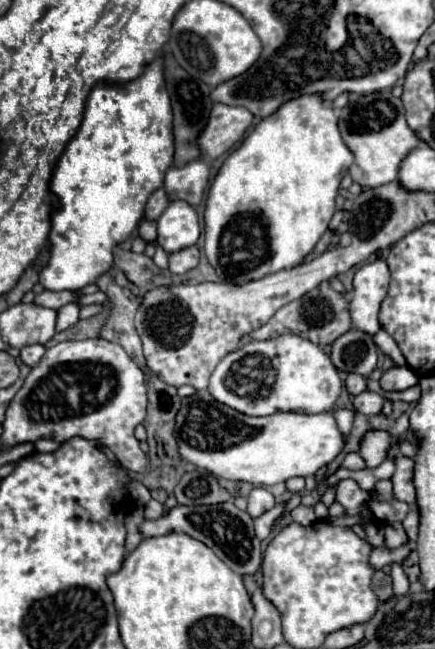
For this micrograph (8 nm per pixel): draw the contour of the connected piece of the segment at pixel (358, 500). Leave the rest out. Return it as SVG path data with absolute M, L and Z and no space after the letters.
M343 479L337 483L337 501L347 509L349 515L363 515L369 517L371 515L367 511L363 511L363 503L371 497L369 491L363 491L353 479Z

